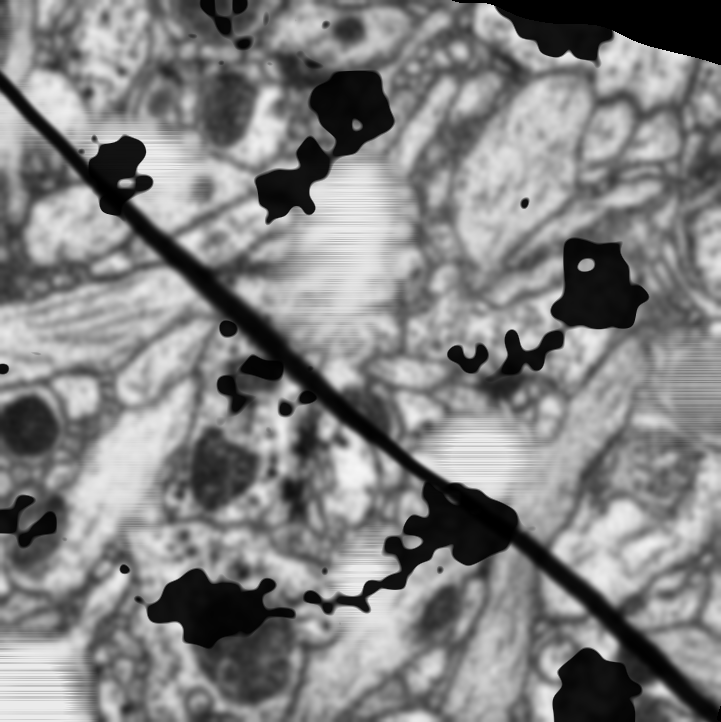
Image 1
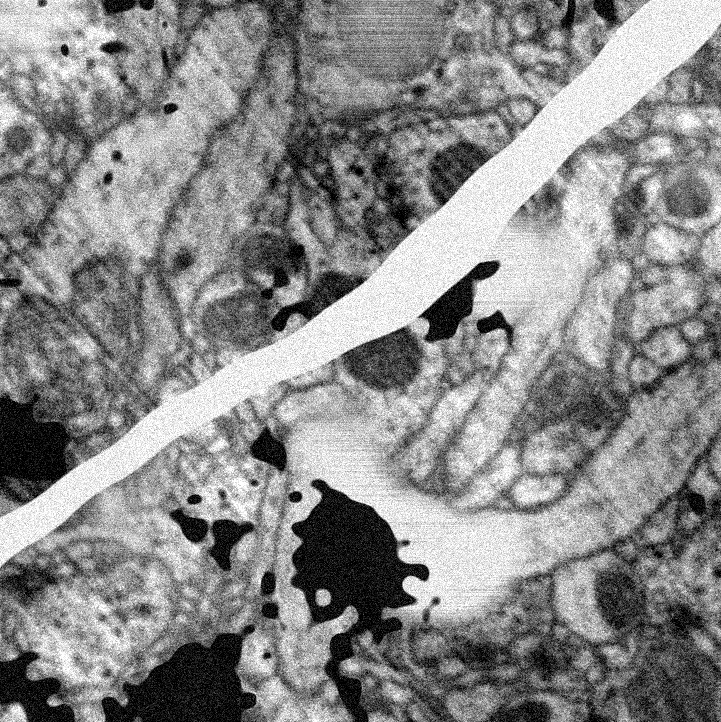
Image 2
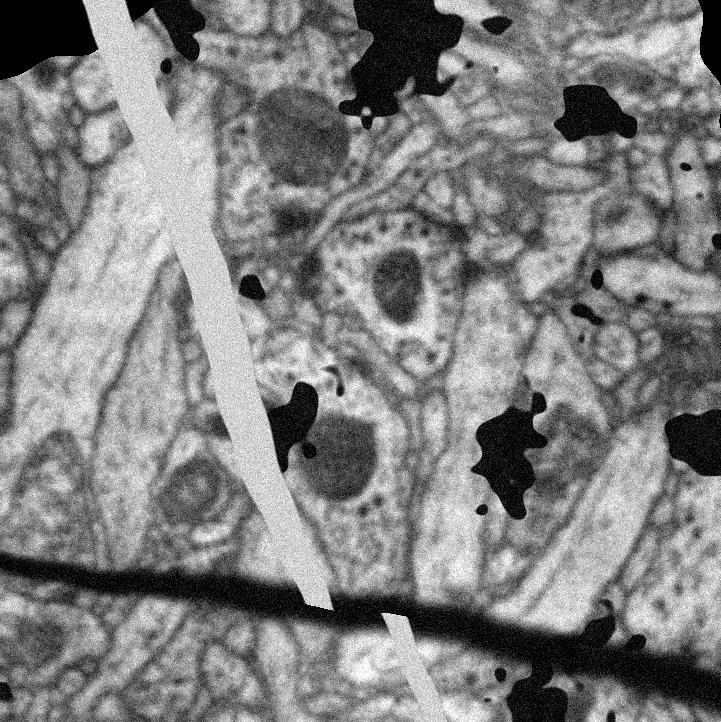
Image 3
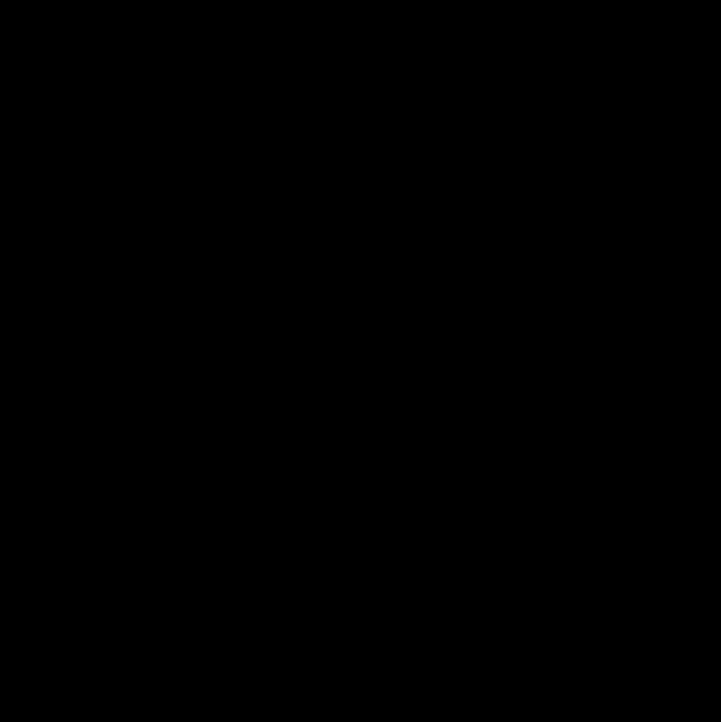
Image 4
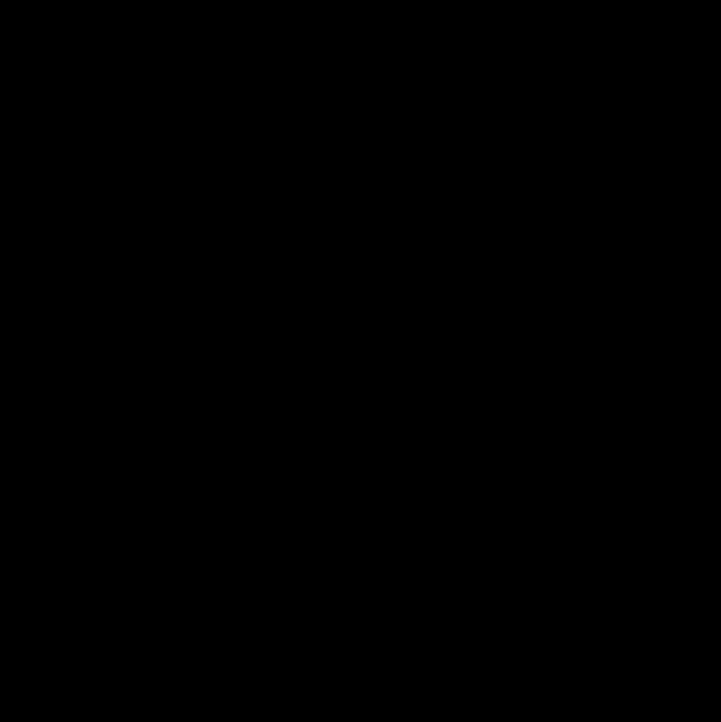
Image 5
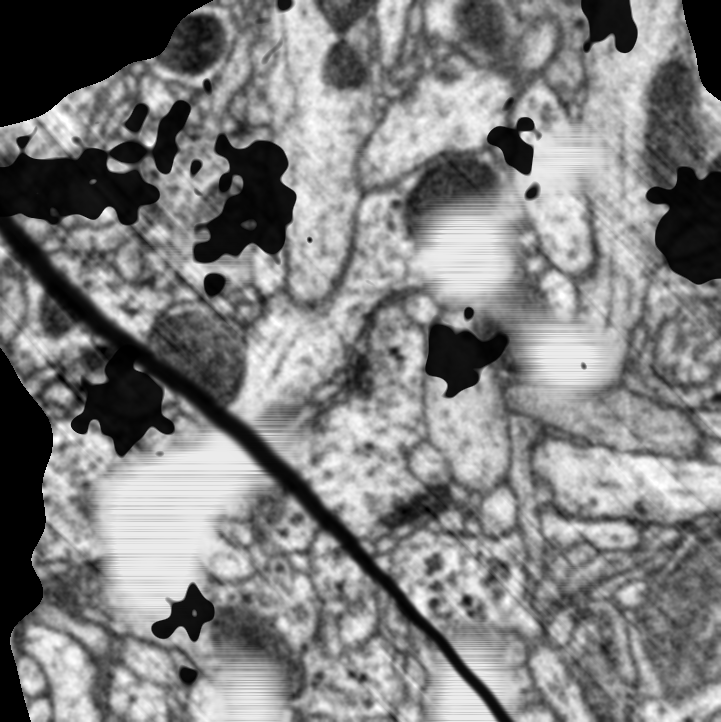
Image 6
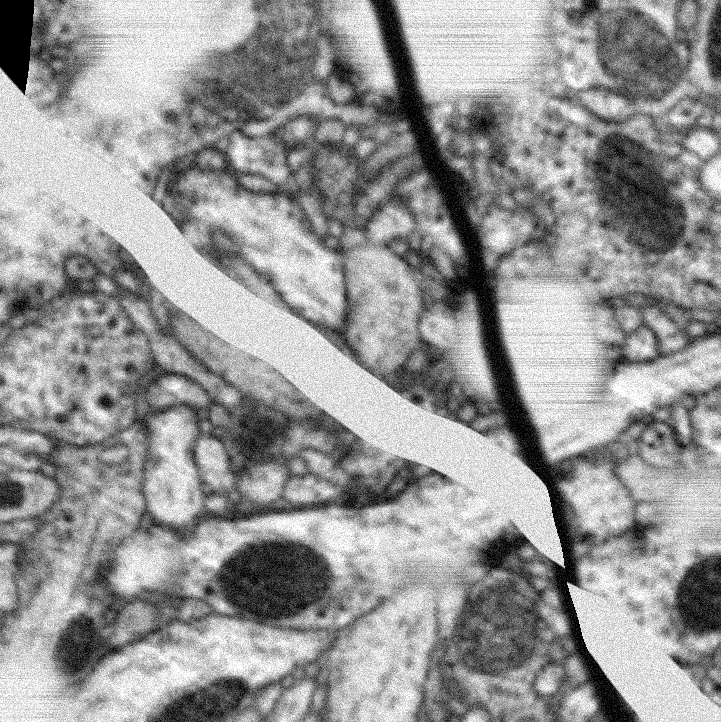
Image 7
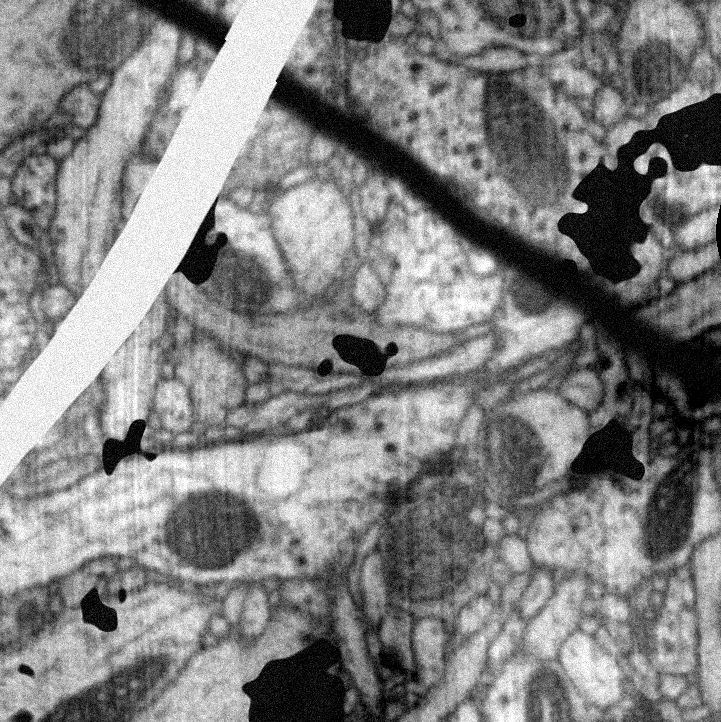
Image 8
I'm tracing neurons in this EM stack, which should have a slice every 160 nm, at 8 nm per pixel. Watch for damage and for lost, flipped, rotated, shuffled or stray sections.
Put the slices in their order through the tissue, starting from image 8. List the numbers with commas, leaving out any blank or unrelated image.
8, 7, 6, 3, 2, 1

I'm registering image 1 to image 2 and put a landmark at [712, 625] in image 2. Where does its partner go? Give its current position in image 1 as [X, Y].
[154, 35]

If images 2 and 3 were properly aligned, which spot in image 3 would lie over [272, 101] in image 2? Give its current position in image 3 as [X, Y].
[171, 258]

